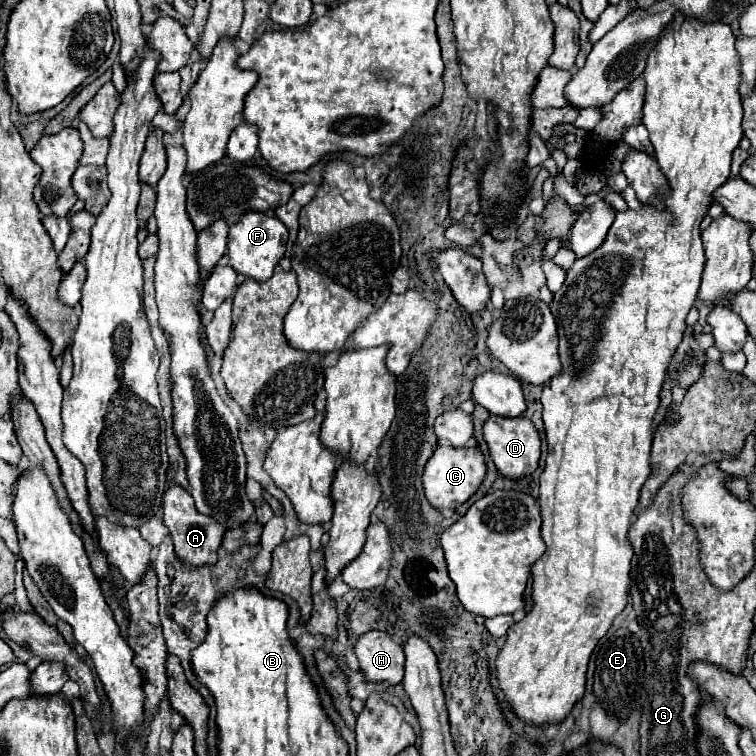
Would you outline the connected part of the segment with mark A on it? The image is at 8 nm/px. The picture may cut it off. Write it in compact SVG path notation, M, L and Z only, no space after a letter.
M181 486L167 488L167 492L163 496L163 510L165 510L163 522L169 528L177 558L181 558L181 562L195 566L195 568L197 566L213 566L217 562L217 550L221 546L225 530L221 530L221 526L217 526L217 522L213 522L213 518L199 514L193 504L191 494L187 490L181 490Z

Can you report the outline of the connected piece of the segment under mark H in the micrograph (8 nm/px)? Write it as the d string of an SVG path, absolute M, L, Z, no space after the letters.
M367 632L355 642L355 656L369 682L399 684L403 680L405 654L385 632Z

